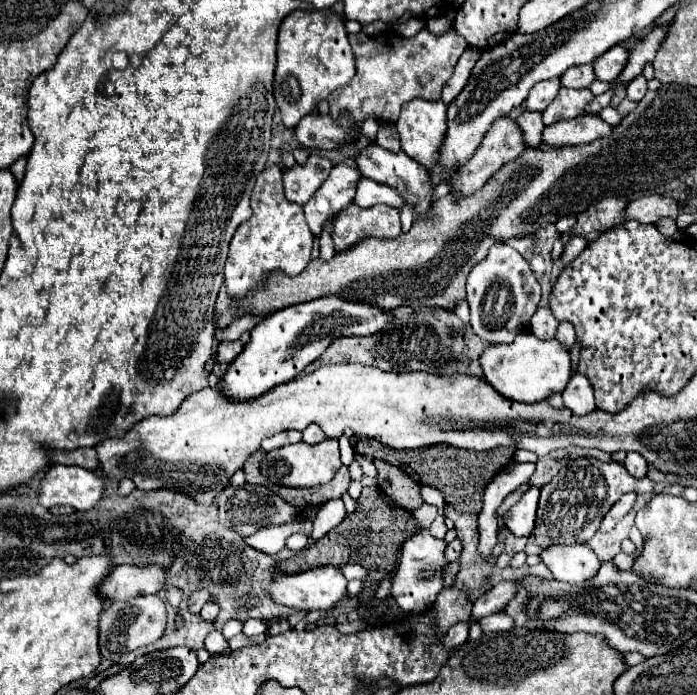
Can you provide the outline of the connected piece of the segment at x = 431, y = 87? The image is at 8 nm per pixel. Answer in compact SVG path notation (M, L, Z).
M427 27L421 29L415 37L401 37L397 33L385 33L383 37L369 37L365 33L349 35L349 43L355 53L357 73L349 85L335 89L329 95L331 115L337 117L343 109L355 117L357 125L365 117L375 115L381 121L397 121L401 105L411 99L441 99L441 89L453 75L453 69L467 49L465 39L451 27L443 35L433 35Z

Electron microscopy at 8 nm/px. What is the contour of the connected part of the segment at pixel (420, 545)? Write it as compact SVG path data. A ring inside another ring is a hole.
M427 529L417 531L411 535L403 545L401 545L401 559L397 563L395 571L395 581L393 581L393 597L397 605L407 611L407 613L421 613L427 607L433 605L433 599L437 593L443 589L441 581L441 571L447 565L443 551L445 551L445 541L435 539Z

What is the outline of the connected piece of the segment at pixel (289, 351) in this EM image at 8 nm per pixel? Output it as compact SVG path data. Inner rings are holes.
M327 295L275 311L251 331L245 351L241 351L241 355L231 363L229 371L221 377L223 391L235 399L253 399L277 383L295 379L309 363L321 357L333 339L341 335L361 337L379 333L385 329L391 317L391 311L385 311L377 305L345 301L337 295Z

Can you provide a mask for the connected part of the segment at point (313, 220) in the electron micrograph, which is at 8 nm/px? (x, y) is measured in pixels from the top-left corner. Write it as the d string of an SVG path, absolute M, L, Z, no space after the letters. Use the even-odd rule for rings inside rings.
M339 163L333 167L331 175L321 185L321 189L313 195L313 199L309 199L303 205L303 213L313 237L321 235L323 225L329 217L337 215L345 205L353 201L353 195L361 177L363 175L353 165Z

